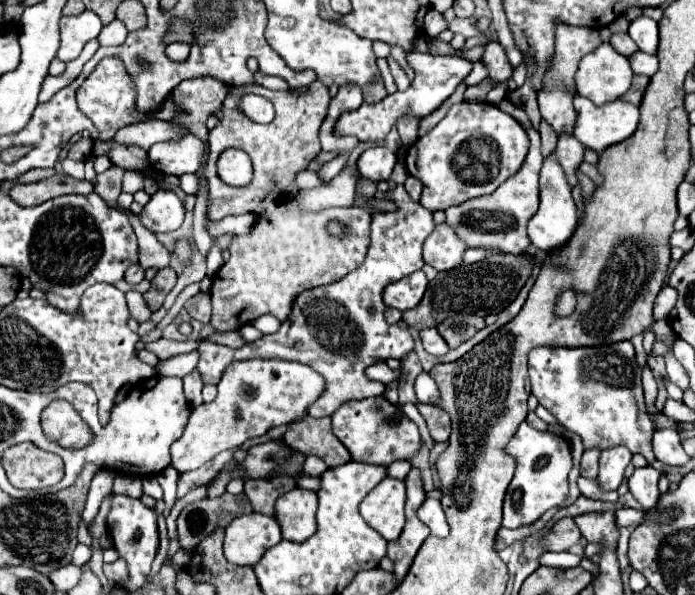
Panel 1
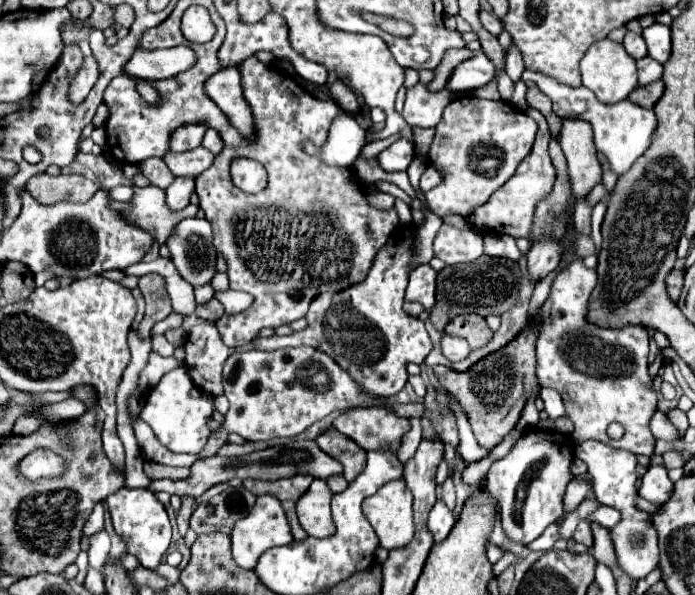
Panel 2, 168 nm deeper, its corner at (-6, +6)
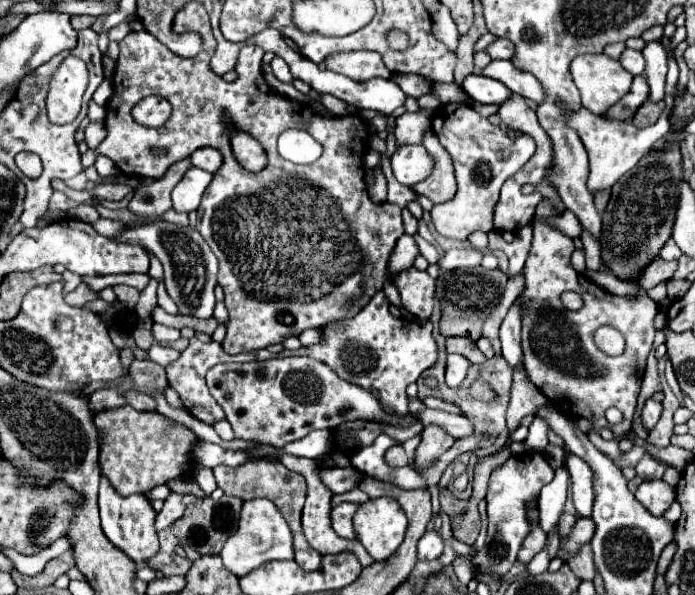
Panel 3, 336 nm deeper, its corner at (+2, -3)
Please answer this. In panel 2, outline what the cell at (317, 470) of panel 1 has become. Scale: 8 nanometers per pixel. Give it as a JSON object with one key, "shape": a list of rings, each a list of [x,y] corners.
{"shape":[[[297,474],[291,478],[279,478],[279,480],[243,480],[243,486],[253,492],[255,496],[261,494],[273,494],[281,500],[285,512],[287,512],[287,520],[291,524],[291,532],[295,536],[295,540],[305,540],[307,532],[301,528],[297,514],[295,514],[295,504],[297,500],[309,490],[313,482],[311,474]]]}

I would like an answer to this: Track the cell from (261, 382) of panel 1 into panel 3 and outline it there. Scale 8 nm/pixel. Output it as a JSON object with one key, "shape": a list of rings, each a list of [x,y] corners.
{"shape":[[[273,357],[267,361],[251,361],[251,363],[221,363],[209,369],[207,373],[207,387],[215,401],[223,407],[227,421],[233,427],[233,433],[237,439],[243,441],[253,441],[253,443],[265,443],[273,447],[285,447],[287,443],[305,437],[313,429],[333,429],[339,423],[345,421],[375,421],[375,423],[393,423],[399,427],[409,427],[409,423],[421,423],[423,427],[427,425],[437,425],[443,427],[445,433],[453,437],[465,437],[473,431],[471,423],[455,413],[447,411],[435,411],[435,409],[425,409],[421,415],[389,415],[383,411],[381,403],[375,399],[373,393],[365,391],[363,387],[357,387],[353,383],[343,381],[337,377],[325,363],[315,361],[311,357]]]}

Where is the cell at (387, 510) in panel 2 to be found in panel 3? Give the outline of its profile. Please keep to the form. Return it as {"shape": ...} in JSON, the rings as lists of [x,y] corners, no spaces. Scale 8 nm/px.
{"shape":[[[389,497],[369,499],[353,515],[353,529],[369,555],[385,561],[403,543],[407,517],[401,505]]]}

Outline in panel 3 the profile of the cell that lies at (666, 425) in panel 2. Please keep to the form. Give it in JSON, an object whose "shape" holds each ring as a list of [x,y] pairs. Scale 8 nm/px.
{"shape":[[[647,399],[643,411],[641,411],[641,419],[643,419],[643,427],[647,433],[653,431],[653,427],[657,425],[659,421],[659,415],[661,415],[661,403],[653,401],[653,399]]]}

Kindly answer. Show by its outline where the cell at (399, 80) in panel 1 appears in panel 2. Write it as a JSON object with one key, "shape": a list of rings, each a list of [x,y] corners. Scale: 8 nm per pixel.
{"shape":[[[417,84],[407,90],[407,100],[401,116],[409,128],[435,128],[445,106],[453,98],[455,94],[447,92],[445,88],[441,92],[431,92],[425,84]]]}

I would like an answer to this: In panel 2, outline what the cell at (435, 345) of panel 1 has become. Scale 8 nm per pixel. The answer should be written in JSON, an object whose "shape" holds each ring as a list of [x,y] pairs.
{"shape":[[[443,334],[441,348],[443,348],[443,354],[445,354],[451,362],[465,360],[465,358],[471,354],[471,346],[469,346],[469,342],[465,342],[463,338],[447,336],[447,334]]]}

